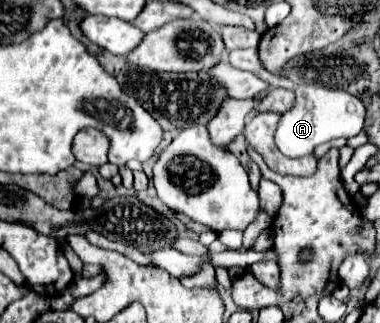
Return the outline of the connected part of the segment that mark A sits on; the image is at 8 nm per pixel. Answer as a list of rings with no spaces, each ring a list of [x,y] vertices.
[[[298,86],[294,106],[280,114],[280,122],[274,134],[276,148],[290,156],[308,156],[318,144],[334,138],[352,138],[362,130],[364,124],[364,104],[346,90],[332,90],[324,86]]]

